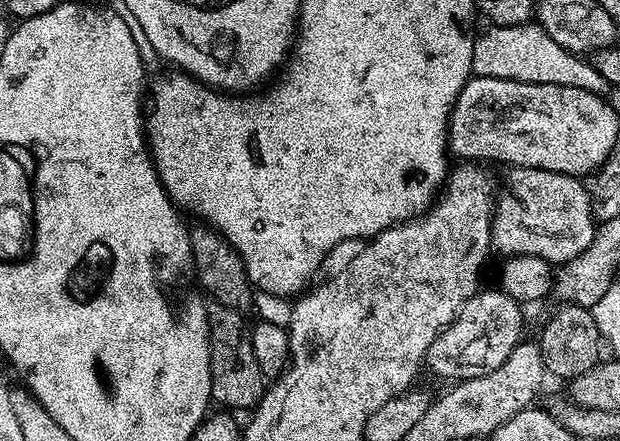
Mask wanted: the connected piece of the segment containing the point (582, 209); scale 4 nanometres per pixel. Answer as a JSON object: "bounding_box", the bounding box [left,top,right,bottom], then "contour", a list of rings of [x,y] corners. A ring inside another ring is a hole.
{"bounding_box":[491,167,597,265],"contour":[[[514,167],[507,172],[508,180],[502,183],[502,190],[497,194],[492,208],[492,246],[491,250],[496,251],[503,257],[527,257],[530,259],[544,259],[550,265],[559,265],[568,263],[574,257],[578,257],[578,253],[582,253],[582,249],[586,249],[590,245],[590,241],[596,236],[597,224],[594,222],[592,214],[592,197],[587,186],[583,187],[581,180],[574,175],[563,175],[557,171],[543,171],[537,167]]]}

